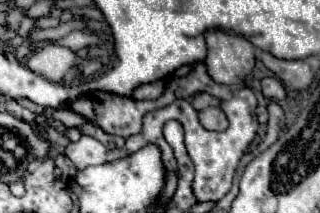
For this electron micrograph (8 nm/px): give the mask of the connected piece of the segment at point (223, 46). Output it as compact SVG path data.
M207 30L205 34L209 76L219 84L241 84L255 66L255 46L243 36L229 36L225 30Z

